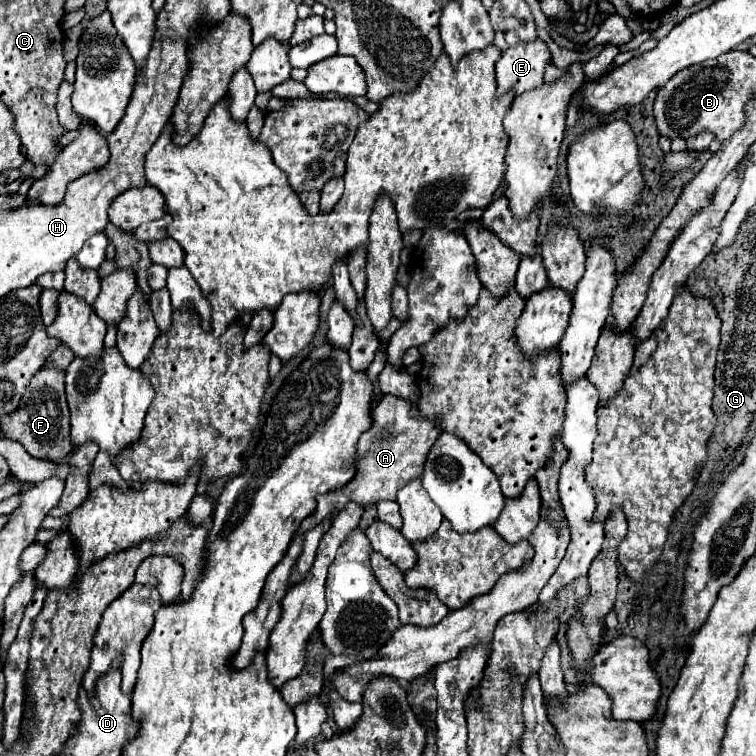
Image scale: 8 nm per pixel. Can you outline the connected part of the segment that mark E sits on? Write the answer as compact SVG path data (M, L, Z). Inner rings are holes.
M541 38L527 44L517 44L507 48L507 52L497 60L497 96L513 90L515 96L543 84L543 72L549 64L551 54Z

